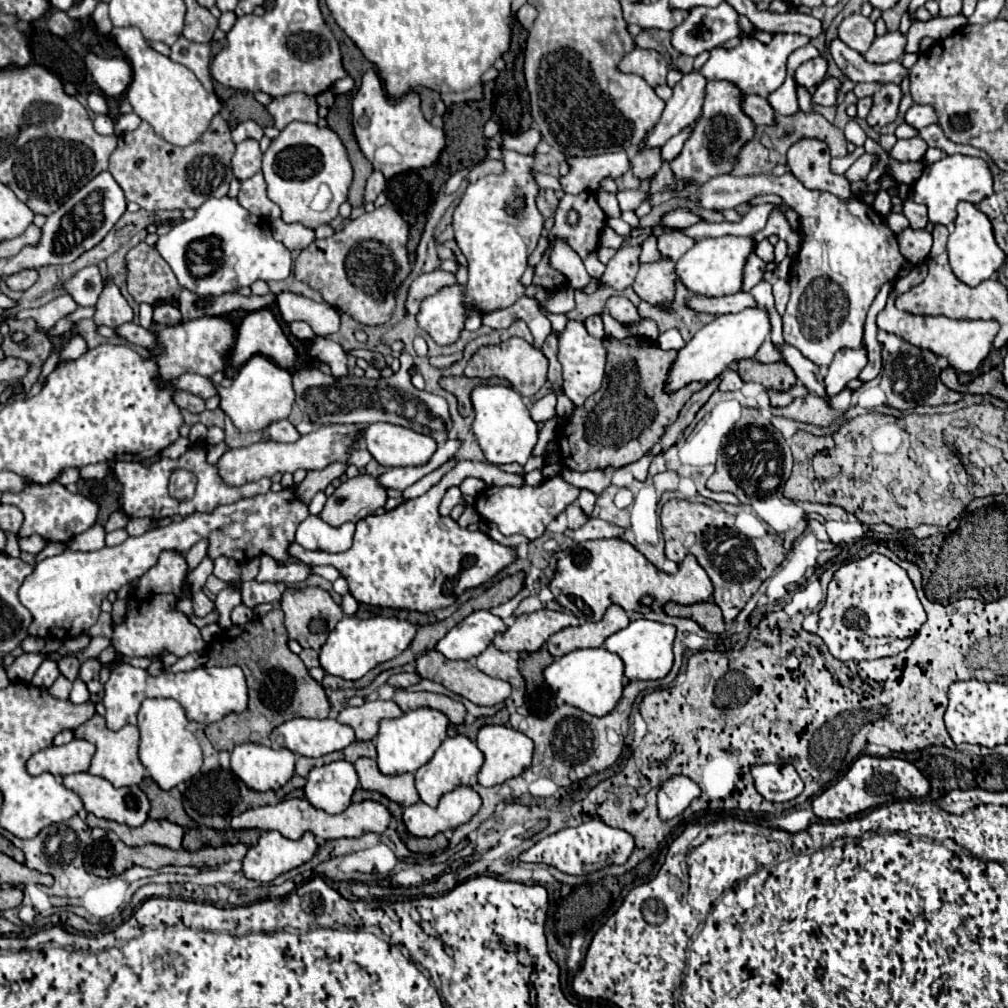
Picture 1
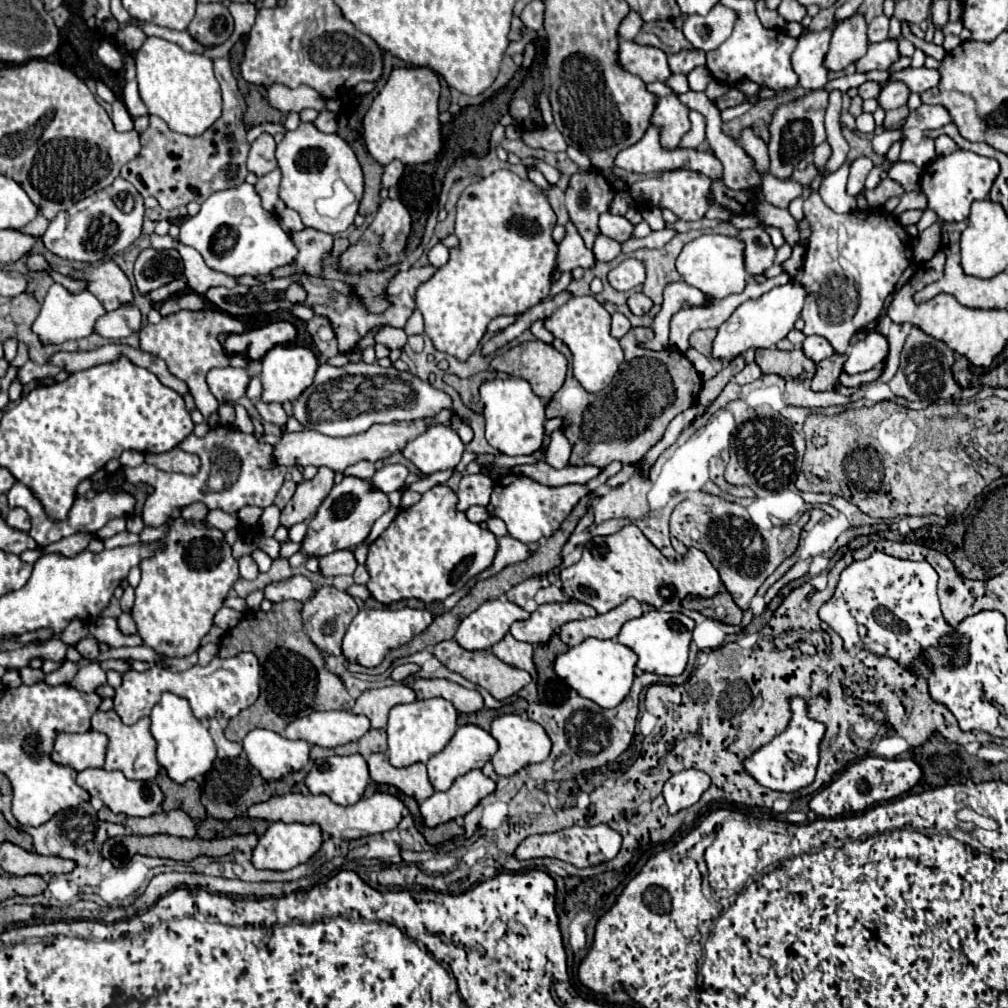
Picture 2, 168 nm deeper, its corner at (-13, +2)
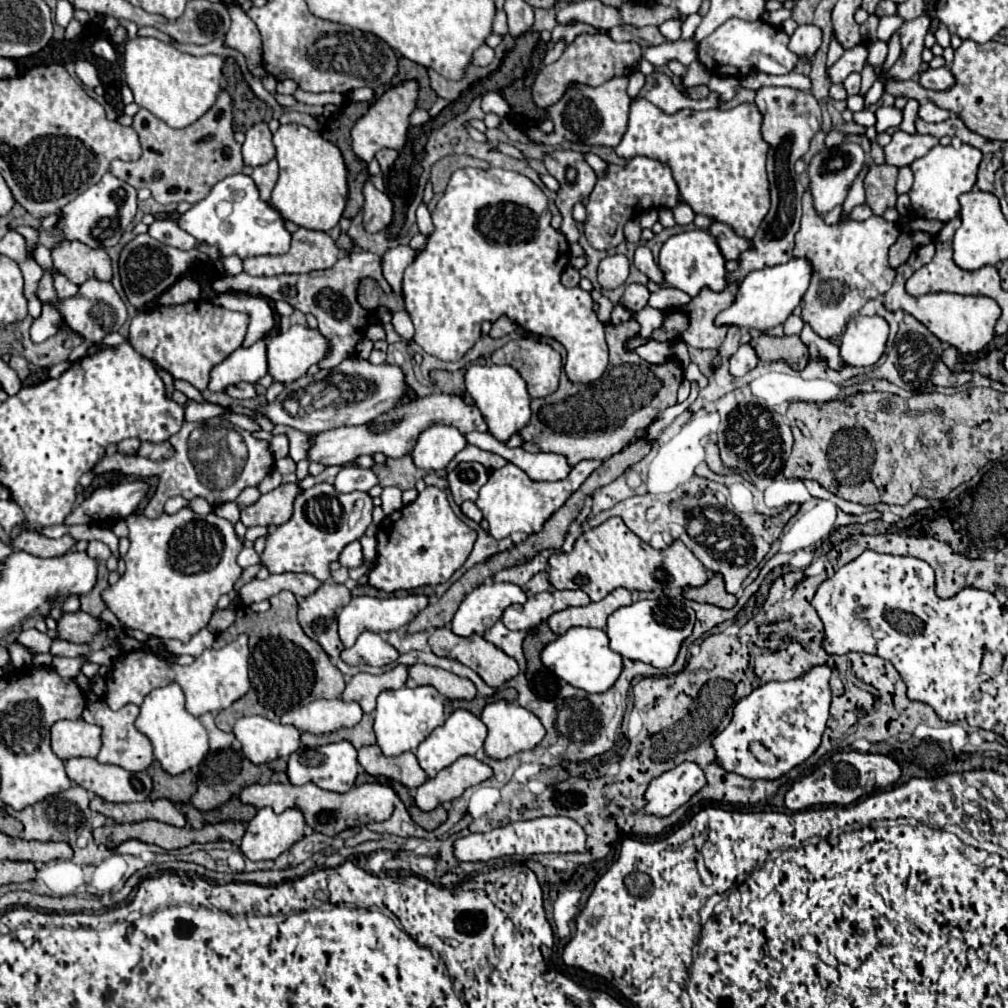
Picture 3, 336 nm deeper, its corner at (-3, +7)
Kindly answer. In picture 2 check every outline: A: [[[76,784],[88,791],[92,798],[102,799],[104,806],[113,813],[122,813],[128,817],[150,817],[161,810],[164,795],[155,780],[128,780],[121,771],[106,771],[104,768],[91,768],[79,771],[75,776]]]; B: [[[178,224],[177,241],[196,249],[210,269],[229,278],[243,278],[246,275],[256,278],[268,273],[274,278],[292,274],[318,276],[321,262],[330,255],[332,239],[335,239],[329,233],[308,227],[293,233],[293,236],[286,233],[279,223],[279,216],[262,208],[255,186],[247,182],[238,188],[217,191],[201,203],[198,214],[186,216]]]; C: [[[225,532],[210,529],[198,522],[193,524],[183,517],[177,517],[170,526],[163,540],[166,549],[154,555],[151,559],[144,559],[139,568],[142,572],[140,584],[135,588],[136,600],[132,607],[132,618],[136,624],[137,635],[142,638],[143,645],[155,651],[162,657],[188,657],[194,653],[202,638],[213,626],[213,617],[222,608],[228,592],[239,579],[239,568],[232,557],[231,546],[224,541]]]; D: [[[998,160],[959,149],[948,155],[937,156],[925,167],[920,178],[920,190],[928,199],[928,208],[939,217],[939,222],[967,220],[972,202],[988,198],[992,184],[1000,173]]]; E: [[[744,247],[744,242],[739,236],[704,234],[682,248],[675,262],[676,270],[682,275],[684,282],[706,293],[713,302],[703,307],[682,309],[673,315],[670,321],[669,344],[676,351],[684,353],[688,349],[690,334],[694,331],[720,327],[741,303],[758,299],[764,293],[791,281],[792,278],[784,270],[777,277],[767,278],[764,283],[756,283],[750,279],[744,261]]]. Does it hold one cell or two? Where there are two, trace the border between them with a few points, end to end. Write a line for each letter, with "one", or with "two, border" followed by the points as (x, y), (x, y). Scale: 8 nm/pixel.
A: one
B: two, border (293, 236), (292, 241), (296, 245), (297, 255), (291, 263), (275, 269), (272, 273)
C: one
D: one
E: two, border (750, 279), (739, 292), (713, 300)

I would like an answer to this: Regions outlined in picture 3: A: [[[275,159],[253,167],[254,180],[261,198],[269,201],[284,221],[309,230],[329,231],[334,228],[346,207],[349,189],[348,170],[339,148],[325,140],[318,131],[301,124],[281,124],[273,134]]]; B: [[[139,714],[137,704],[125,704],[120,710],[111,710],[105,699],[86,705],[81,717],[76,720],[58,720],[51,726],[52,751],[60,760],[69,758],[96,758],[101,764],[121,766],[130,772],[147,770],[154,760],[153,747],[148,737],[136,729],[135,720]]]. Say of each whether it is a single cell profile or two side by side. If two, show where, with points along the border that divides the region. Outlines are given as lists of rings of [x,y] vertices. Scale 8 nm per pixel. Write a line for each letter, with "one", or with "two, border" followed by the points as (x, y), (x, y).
A: two, border (275, 158), (278, 165), (278, 176), (275, 186), (270, 192), (269, 200)
B: two, border (81, 718), (94, 723), (100, 729), (100, 748), (96, 758)

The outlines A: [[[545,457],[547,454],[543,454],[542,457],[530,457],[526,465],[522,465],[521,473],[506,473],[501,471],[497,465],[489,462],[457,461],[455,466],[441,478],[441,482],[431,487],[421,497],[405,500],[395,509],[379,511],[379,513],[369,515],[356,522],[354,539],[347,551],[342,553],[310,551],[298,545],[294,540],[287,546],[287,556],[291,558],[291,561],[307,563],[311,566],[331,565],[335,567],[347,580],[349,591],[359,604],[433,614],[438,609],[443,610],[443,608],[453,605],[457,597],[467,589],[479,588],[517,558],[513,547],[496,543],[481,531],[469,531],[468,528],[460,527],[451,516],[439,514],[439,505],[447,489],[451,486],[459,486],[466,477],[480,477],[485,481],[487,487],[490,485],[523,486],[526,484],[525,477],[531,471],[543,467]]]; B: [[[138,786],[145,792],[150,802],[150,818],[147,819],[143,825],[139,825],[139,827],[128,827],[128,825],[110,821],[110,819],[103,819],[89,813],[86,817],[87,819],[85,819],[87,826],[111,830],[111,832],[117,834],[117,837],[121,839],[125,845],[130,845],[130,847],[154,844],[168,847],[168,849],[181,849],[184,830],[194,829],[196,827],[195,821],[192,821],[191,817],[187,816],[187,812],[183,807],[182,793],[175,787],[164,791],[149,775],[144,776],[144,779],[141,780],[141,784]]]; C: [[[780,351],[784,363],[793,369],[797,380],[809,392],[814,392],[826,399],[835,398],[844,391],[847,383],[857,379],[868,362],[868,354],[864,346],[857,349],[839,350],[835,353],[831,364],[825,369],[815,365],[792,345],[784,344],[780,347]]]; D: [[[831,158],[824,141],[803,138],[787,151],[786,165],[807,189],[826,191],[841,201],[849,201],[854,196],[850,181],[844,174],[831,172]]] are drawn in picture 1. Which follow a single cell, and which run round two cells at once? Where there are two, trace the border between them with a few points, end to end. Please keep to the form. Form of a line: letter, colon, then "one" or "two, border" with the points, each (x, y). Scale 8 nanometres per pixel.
A: one
B: two, border (150, 818), (166, 818), (176, 822), (184, 829)
C: two, border (825, 369), (823, 382), (826, 394), (829, 397)
D: one

